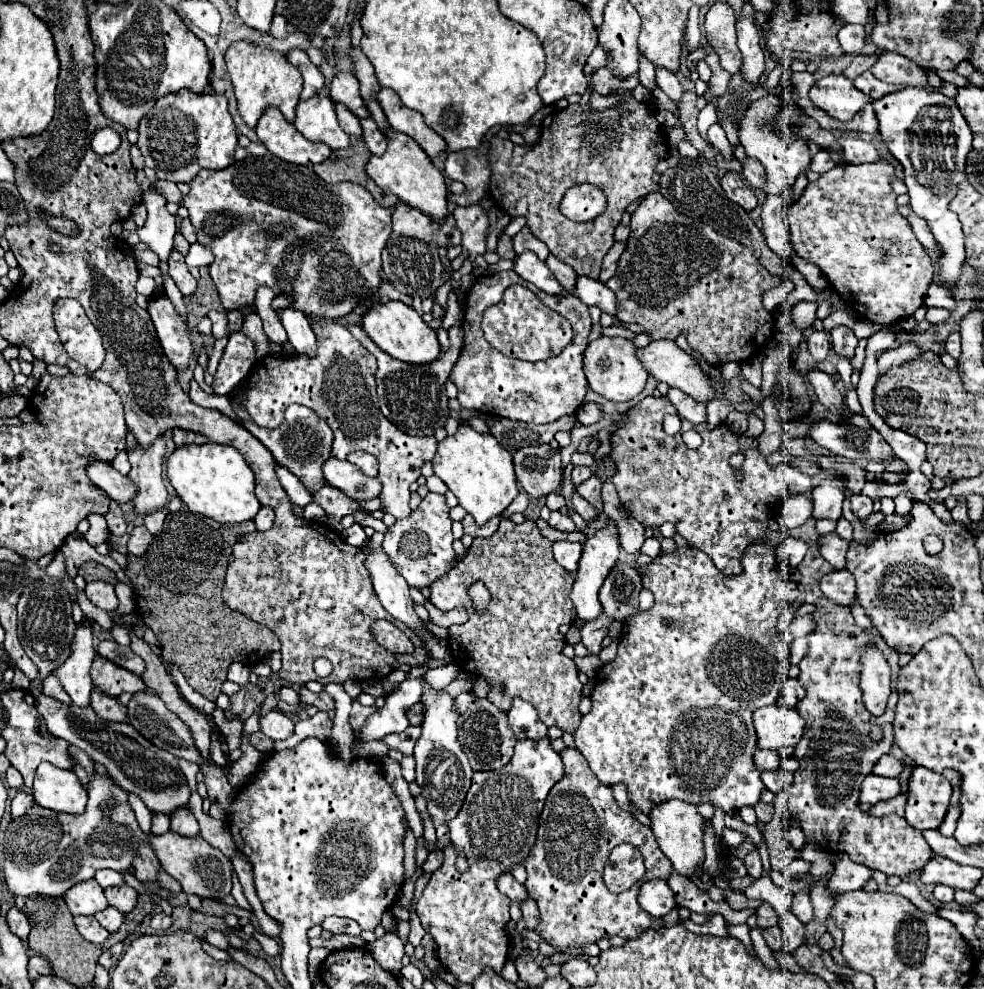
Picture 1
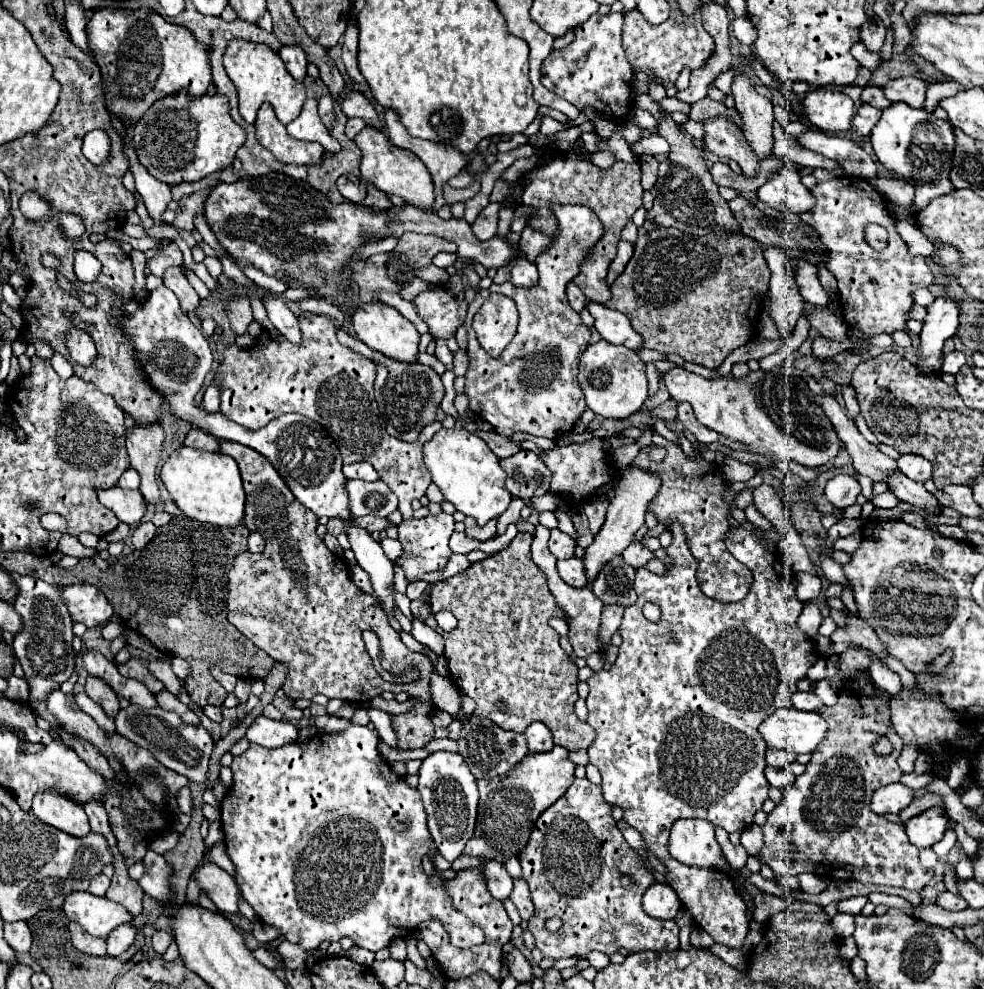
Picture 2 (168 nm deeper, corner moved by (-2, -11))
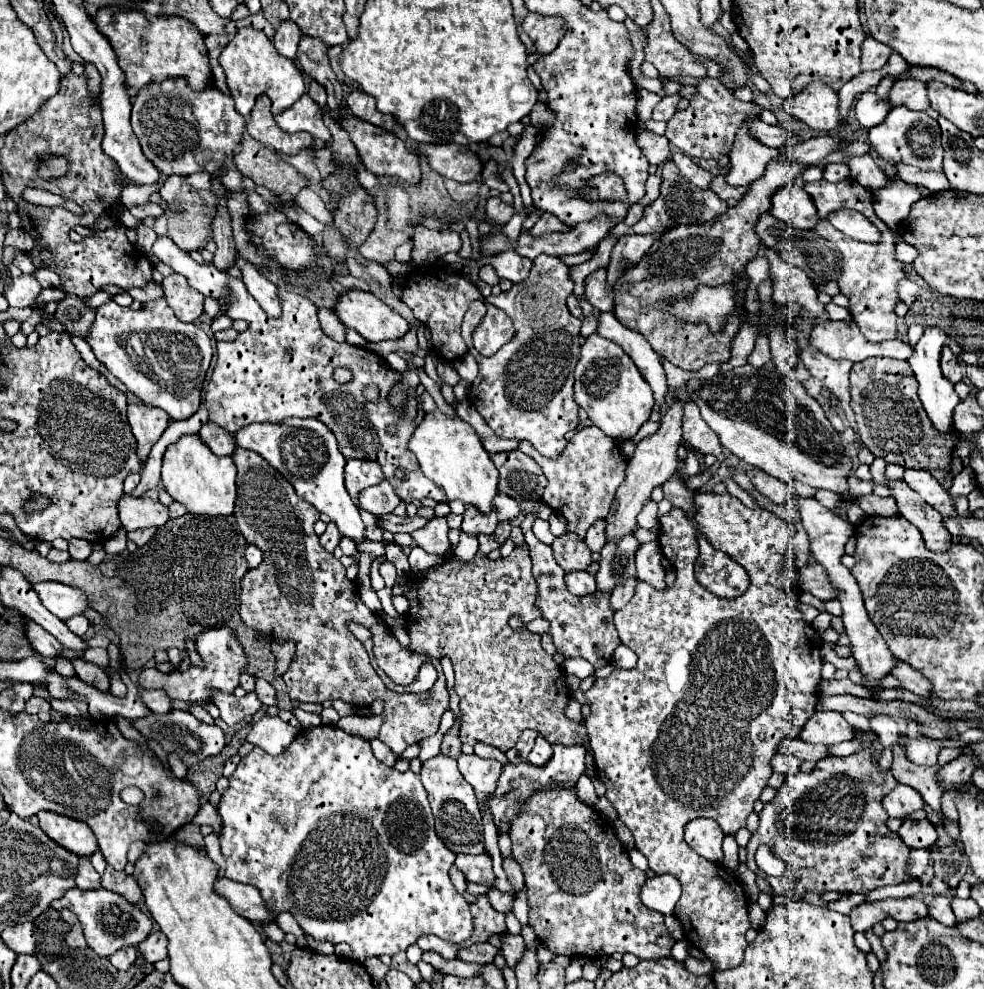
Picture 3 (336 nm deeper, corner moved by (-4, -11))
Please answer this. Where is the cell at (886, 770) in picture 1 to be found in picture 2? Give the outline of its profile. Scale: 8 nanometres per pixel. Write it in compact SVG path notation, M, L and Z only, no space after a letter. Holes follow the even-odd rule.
M912 771L912 773L902 773L902 777L900 777L900 783L904 783L904 785L906 785L906 787L910 787L910 789L926 787L930 781L932 781L932 773L916 775L916 773Z

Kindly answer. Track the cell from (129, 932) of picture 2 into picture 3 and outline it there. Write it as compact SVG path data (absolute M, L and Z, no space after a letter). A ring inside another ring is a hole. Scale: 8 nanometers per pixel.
M126 947L118 953L114 953L110 957L110 963L118 969L118 971L128 971L134 963L136 963L136 949L134 947Z

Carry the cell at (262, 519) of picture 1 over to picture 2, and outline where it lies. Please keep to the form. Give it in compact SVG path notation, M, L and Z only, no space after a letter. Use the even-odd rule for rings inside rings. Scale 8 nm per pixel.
M250 533L250 537L248 537L248 551L252 551L252 553L260 553L260 551L264 551L264 545L266 545L266 541L264 541L264 537L262 537L262 533Z

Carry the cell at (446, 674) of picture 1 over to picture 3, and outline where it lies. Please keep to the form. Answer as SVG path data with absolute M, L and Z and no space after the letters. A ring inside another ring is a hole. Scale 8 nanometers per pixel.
M320 725L312 729L304 729L290 747L280 755L266 755L260 747L254 747L250 755L246 755L236 771L230 777L230 787L222 793L218 803L218 813L222 817L222 855L226 857L226 877L236 883L246 883L256 887L264 901L268 903L268 909L274 915L280 915L282 911L290 911L304 933L312 935L318 941L330 941L330 943L348 943L354 955L354 961L364 963L368 957L380 957L380 955L396 955L400 951L406 951L410 945L418 941L422 935L438 935L452 943L464 943L468 937L472 937L472 915L470 905L464 899L462 893L458 893L448 877L448 869L452 867L456 855L446 849L446 845L438 839L434 831L434 817L428 805L426 789L420 781L420 775L412 773L410 769L400 773L392 767L386 767L380 763L370 749L370 741L362 739L358 735L350 735L334 725Z

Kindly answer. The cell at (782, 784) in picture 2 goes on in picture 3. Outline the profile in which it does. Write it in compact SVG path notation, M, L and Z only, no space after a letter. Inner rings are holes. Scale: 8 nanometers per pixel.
M776 753L772 757L772 769L782 775L796 775L800 771L800 761L796 757L786 757L782 753Z

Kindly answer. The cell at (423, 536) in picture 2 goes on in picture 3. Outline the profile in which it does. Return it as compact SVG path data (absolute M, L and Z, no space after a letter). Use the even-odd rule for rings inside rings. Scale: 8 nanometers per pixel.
M434 517L426 527L412 533L416 545L434 555L444 555L450 547L448 541L448 523L442 517Z

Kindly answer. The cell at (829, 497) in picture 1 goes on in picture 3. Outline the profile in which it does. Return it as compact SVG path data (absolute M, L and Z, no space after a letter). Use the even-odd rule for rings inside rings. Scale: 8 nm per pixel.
M852 475L852 477L848 479L848 485L850 485L850 493L852 493L852 495L868 495L868 493L872 493L872 489L874 489L874 483L872 483L872 481L862 481L862 479L858 479L856 475Z

